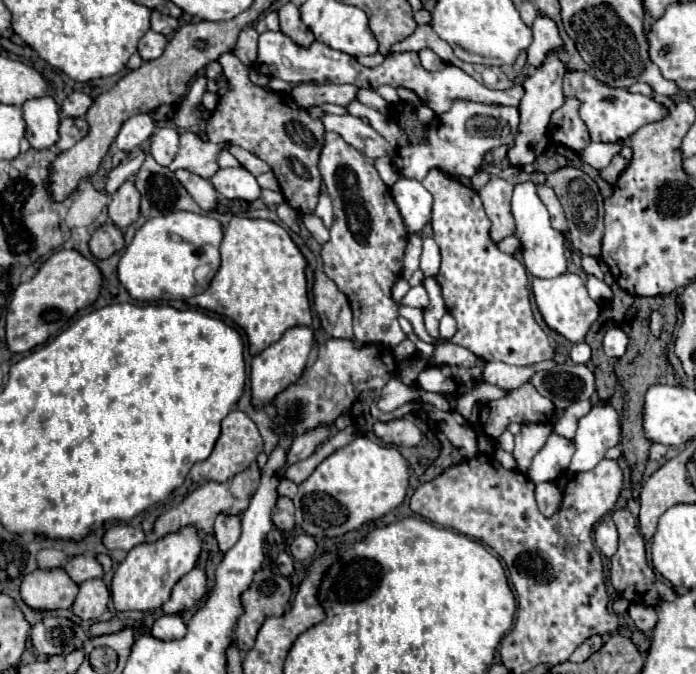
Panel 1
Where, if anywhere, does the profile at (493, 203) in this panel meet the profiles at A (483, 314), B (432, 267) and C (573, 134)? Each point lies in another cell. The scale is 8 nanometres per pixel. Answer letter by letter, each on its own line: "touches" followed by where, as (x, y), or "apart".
A: touches (487, 217)
B: apart
C: apart

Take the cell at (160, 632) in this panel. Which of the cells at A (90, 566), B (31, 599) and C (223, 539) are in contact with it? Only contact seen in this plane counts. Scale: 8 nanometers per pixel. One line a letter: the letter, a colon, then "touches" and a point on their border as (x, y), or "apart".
A: apart
B: apart
C: apart

